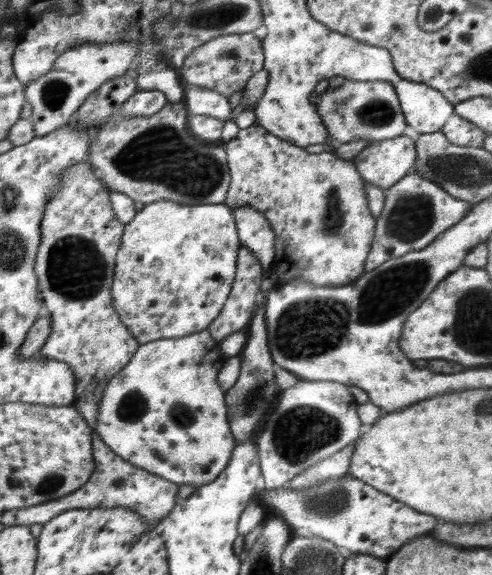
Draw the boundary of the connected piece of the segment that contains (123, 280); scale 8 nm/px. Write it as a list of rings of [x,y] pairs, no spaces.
[[[156,201],[145,205],[124,227],[115,258],[112,306],[140,345],[207,329],[231,293],[240,247],[235,218],[226,203],[188,206],[174,201]]]

